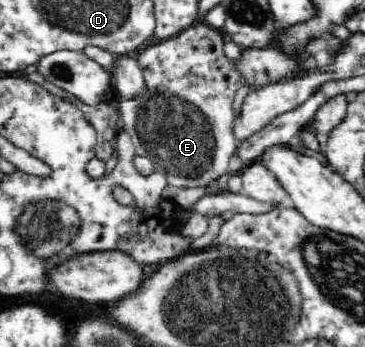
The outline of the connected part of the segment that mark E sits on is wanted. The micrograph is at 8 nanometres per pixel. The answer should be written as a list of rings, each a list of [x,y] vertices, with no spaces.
[[[198,21],[170,39],[160,39],[158,45],[152,42],[133,54],[144,78],[144,89],[130,99],[112,96],[119,111],[120,128],[128,131],[137,155],[148,157],[156,172],[166,176],[170,185],[204,188],[228,172],[238,141],[233,134],[234,95],[247,83],[244,74],[224,52],[224,43],[228,41],[221,29]]]

